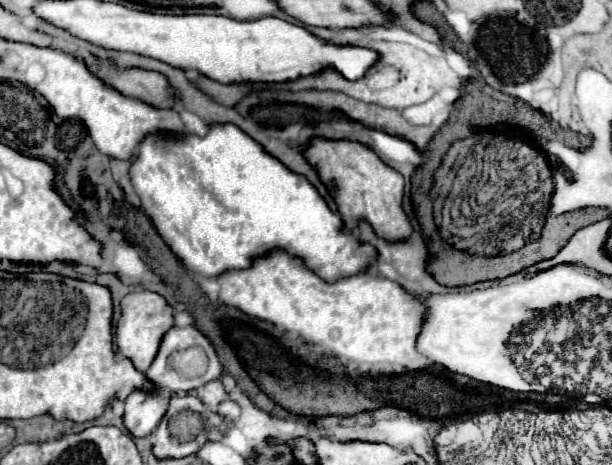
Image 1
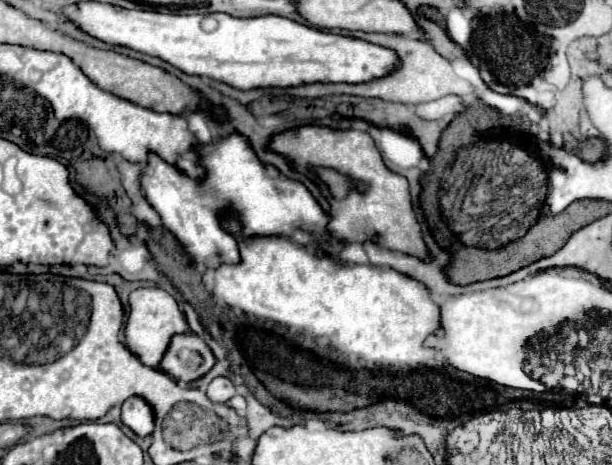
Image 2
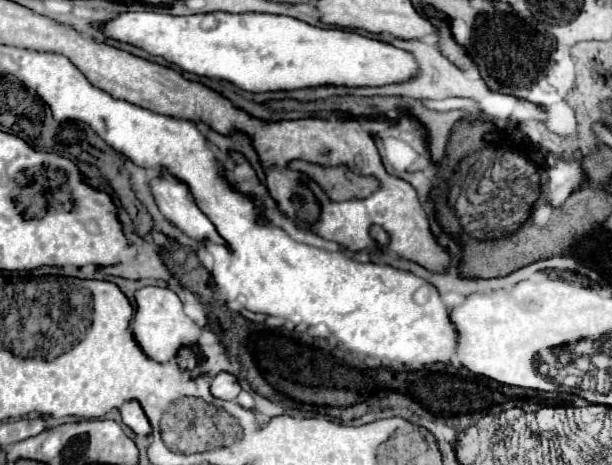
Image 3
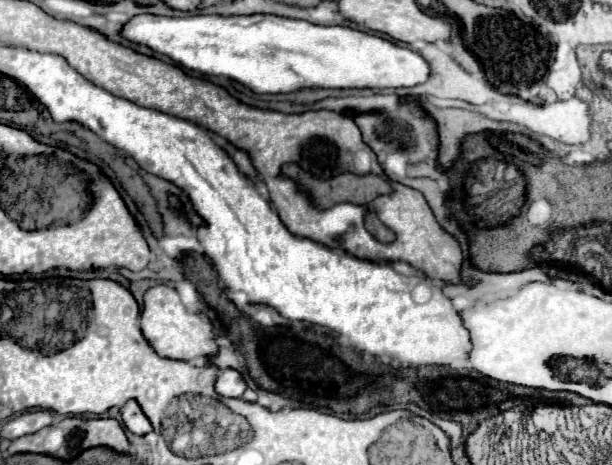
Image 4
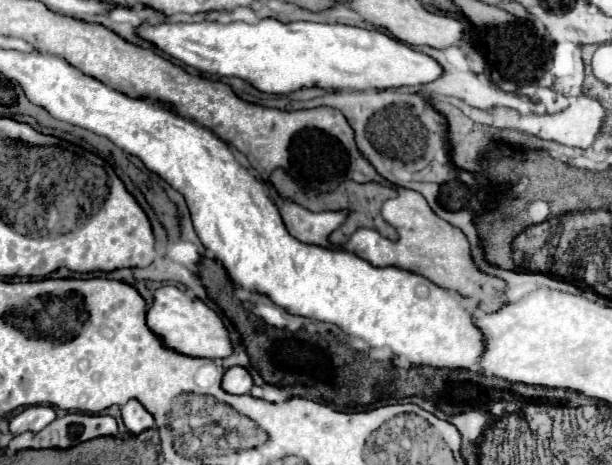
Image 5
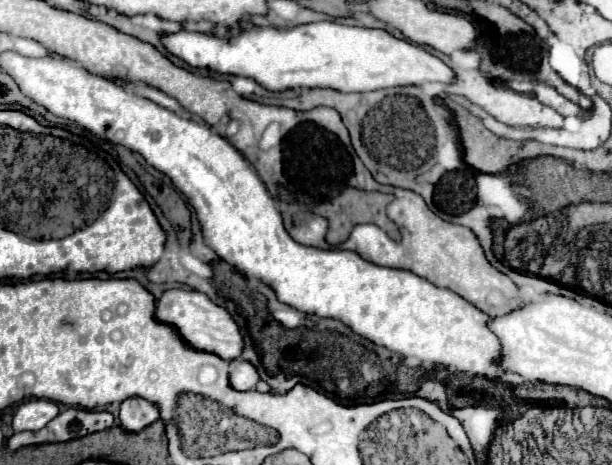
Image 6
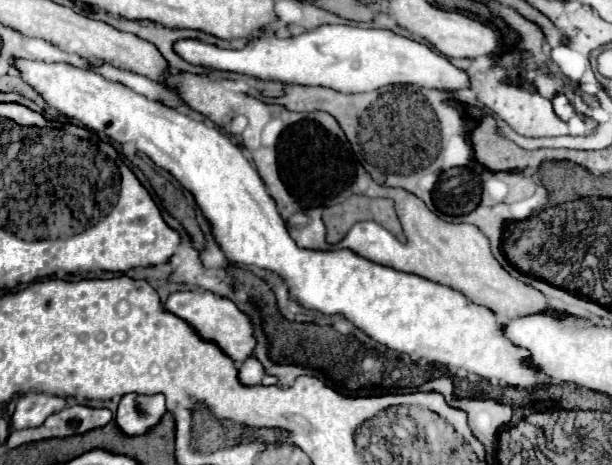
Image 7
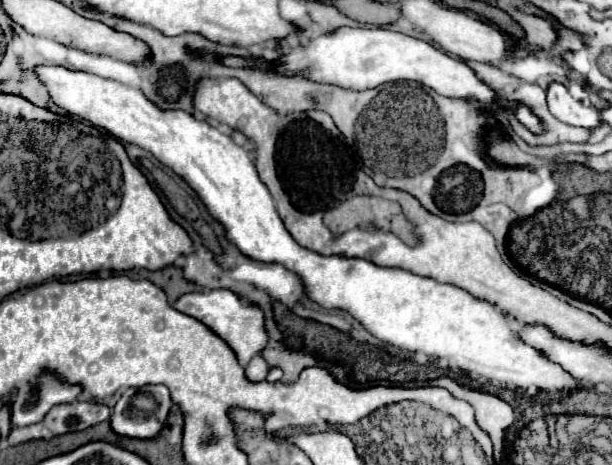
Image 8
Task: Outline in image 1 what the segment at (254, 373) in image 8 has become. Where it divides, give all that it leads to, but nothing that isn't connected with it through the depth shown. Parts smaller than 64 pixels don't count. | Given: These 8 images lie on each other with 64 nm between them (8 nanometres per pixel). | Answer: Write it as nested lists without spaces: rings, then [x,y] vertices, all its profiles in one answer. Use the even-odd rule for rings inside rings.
[[[214,380],[214,382],[204,384],[198,394],[200,394],[202,402],[204,402],[206,406],[210,406],[210,408],[216,408],[220,402],[224,402],[224,400],[228,398],[228,394],[224,392],[224,386],[222,386],[220,380]]]

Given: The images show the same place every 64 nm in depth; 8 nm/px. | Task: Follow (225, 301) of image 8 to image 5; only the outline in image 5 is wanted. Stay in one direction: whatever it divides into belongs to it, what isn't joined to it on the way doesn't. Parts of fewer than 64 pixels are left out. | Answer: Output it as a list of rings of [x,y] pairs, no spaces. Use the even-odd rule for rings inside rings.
[[[162,286],[154,292],[152,306],[146,312],[146,324],[166,348],[192,358],[226,358],[232,354],[232,340],[224,328],[220,316],[210,310],[204,302],[188,298],[176,286]]]

